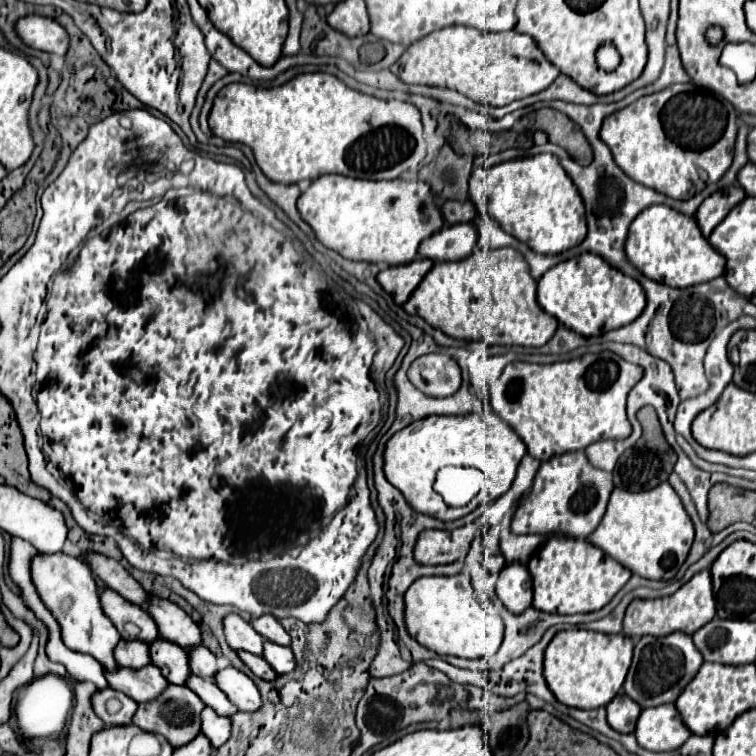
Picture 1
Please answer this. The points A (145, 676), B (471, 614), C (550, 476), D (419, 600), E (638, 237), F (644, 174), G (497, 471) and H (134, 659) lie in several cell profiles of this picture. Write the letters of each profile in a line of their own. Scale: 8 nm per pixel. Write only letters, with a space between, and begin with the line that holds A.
A
B D
C
E
F
G
H

